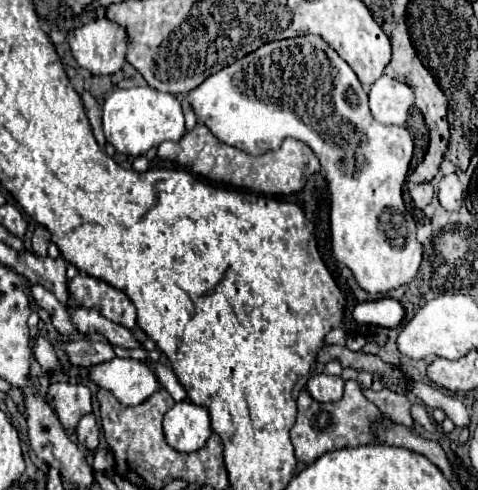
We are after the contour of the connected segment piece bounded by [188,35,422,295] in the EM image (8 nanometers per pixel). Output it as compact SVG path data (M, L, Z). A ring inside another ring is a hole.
M316 35L272 41L254 53L238 59L222 71L210 75L200 87L188 93L188 101L214 137L222 143L242 149L248 155L262 155L278 149L286 137L306 143L320 159L330 189L330 233L332 254L352 273L360 289L370 295L388 295L388 291L410 283L422 263L422 245L416 239L416 223L402 201L402 185L412 159L412 137L408 129L378 123L368 109L368 95L348 63Z

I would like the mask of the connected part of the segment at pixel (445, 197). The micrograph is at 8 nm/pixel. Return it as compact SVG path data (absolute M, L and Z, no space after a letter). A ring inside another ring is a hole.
M444 177L440 181L440 205L446 209L446 211L458 211L462 201L462 189L460 189L460 181L458 177Z

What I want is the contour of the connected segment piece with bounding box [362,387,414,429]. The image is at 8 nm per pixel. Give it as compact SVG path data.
M362 389L364 397L368 401L372 401L384 419L392 421L392 423L402 423L408 429L412 429L412 417L410 417L410 401L406 395L394 393L392 389L382 389L382 391L372 391L372 389Z

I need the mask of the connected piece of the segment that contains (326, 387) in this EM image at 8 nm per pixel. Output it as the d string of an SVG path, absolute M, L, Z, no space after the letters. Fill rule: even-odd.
M320 373L320 375L312 375L308 379L306 389L320 403L338 401L338 399L342 399L342 393L344 393L344 381L340 377Z

